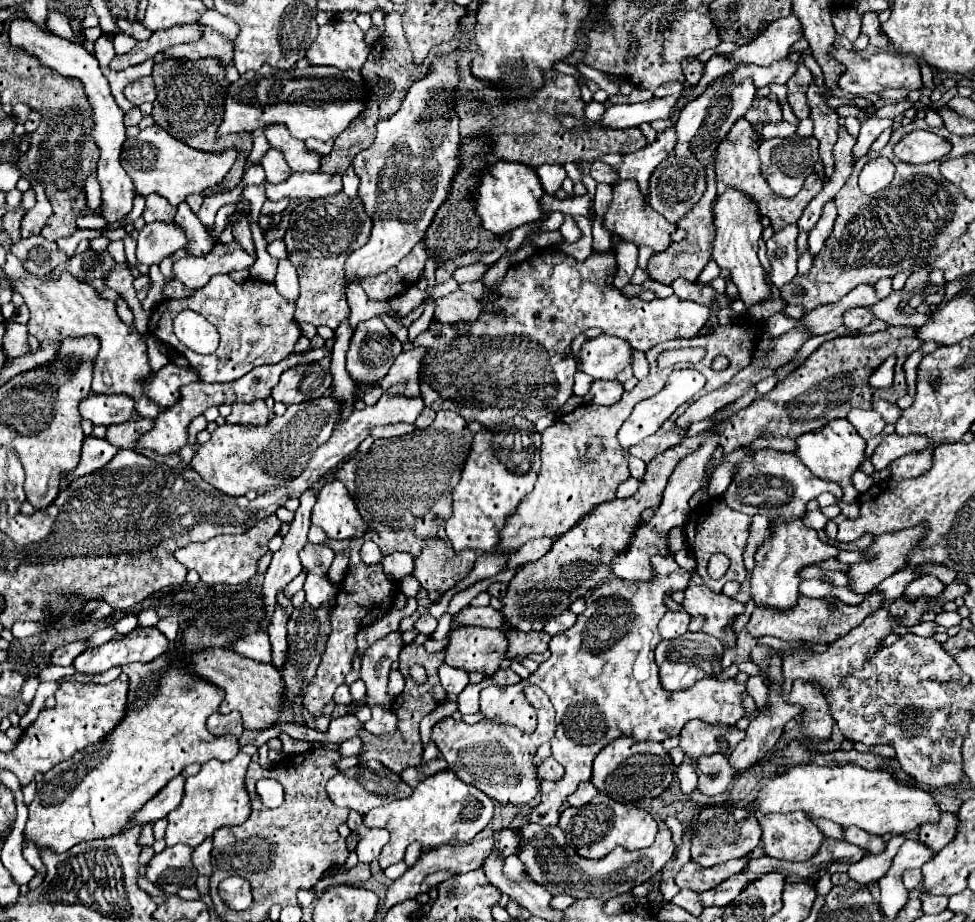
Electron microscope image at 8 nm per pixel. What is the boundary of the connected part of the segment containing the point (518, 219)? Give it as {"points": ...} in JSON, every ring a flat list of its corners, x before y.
{"points":[[499,160,491,164,491,168,483,172,483,176,479,178,479,188,475,190,475,210,479,212,485,230,503,236,543,216,543,210,539,206,541,196,543,196,543,188,533,168,527,168,519,162,511,164,507,160]]}

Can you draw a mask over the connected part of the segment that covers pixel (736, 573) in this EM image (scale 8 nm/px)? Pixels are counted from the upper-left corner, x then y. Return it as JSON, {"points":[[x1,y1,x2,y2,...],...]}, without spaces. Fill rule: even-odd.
{"points":[[709,498,707,500,707,508,705,506,697,506,697,516,691,516,685,524,685,538,687,538,687,546,693,552,695,560,697,560,697,572,703,580,703,584,707,588,711,588,713,592,721,592,723,584,727,580,735,580,735,582,743,582,745,580,745,566,743,566,743,550,747,546,747,538,749,538,749,528,751,528,751,518,745,514,739,514,731,508,727,508,727,504,723,504,723,498],[715,552,723,552,729,556,731,566,727,570,727,574,719,580,713,580,707,574,707,562,711,558,711,554]]}

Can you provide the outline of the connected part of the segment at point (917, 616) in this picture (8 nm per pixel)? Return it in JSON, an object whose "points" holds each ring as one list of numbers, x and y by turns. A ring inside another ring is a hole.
{"points":[[897,598,895,602,889,604,889,612,891,612,891,616,899,616,901,626,911,628,911,626,919,624,919,620,921,620,923,600,915,602,915,604,907,604,907,602,903,602,903,598]]}

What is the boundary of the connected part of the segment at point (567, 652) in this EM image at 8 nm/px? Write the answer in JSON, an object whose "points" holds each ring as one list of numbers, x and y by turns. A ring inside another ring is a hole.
{"points":[[653,556,651,562,655,570,655,578,651,582,627,582,621,578,609,578,603,586,591,590,585,596,587,610,579,616,577,624,571,630,561,632,551,640,549,660,543,662,539,670,527,678,529,684,539,686,549,696,549,700,557,710,557,732,551,740,551,748,553,748,553,758,565,768,565,776,559,782,541,784,541,806,537,804,533,808,533,812,529,814,529,822,541,826,557,826,559,806,565,802,569,794,577,790,579,782,591,780,593,758,599,754,601,748,605,748,609,742,613,742,623,734,639,742,643,740,663,742,665,738,677,736,689,720,733,726,745,716,743,696,747,694,747,688,743,682,737,682,735,678,727,678,727,680,705,678,693,684,691,688,679,692,667,692,661,686,653,652,661,642,657,624,667,612,667,606,663,604,663,596,665,592,673,594,675,590,685,590,691,576,675,560,671,560,671,556,669,558]]}

